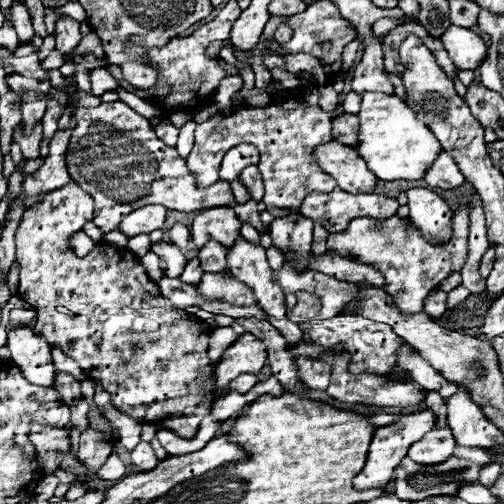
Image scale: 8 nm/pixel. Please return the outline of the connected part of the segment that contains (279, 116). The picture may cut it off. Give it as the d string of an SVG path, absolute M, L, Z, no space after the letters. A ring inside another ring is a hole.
M270 99L266 107L228 107L210 117L208 121L196 127L196 140L192 153L188 155L188 169L194 173L198 185L202 189L218 181L218 169L222 157L228 149L240 145L242 141L252 143L260 151L258 169L264 177L264 203L266 207L284 207L290 211L298 211L304 197L312 191L330 193L336 189L336 181L322 171L316 163L314 149L322 143L332 141L332 113L322 111L318 105L300 105L296 109L276 107L276 99ZM222 123L222 127L214 125Z

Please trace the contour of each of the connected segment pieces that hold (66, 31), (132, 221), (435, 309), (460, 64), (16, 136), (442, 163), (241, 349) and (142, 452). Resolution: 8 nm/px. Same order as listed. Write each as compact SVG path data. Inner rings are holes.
M60 17L56 23L56 49L64 57L70 57L74 53L74 49L78 47L80 39L82 39L80 23L70 17Z
M144 205L142 209L136 209L134 213L130 213L130 217L124 217L118 229L130 239L140 233L152 233L154 229L162 229L164 221L166 221L166 207Z
M434 289L424 301L424 311L426 311L426 313L428 313L433 319L440 318L444 313L443 303L446 303L446 298L447 293L442 289Z
M450 25L450 29L442 35L442 43L458 69L474 71L486 59L486 43L472 29Z
M21 126L16 127L12 135L12 140L20 146L22 155L26 159L35 159L39 157L39 145L36 140L27 140L21 132Z
M446 151L440 153L438 161L434 163L434 169L430 169L430 173L426 173L426 185L428 187L438 187L438 189L456 189L464 183L464 175L460 173L458 165L454 163L454 159L450 155L446 155Z
M250 333L238 337L234 345L230 345L222 361L216 365L216 393L220 395L222 387L226 387L232 379L242 373L260 373L266 365L266 347L260 339Z
M140 443L134 451L132 451L132 465L136 471L150 471L158 465L158 459L154 455L154 451L150 451L150 443Z

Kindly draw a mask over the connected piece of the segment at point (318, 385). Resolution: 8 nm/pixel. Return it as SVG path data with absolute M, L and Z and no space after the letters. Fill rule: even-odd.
M298 357L296 365L298 365L298 375L300 375L302 383L306 383L312 389L320 389L320 391L328 389L332 367L326 361L310 359L310 357Z

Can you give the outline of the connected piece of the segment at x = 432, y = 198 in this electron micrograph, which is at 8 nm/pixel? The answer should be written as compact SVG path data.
M416 187L408 189L410 221L432 245L442 245L452 237L452 211L448 203L432 189Z

